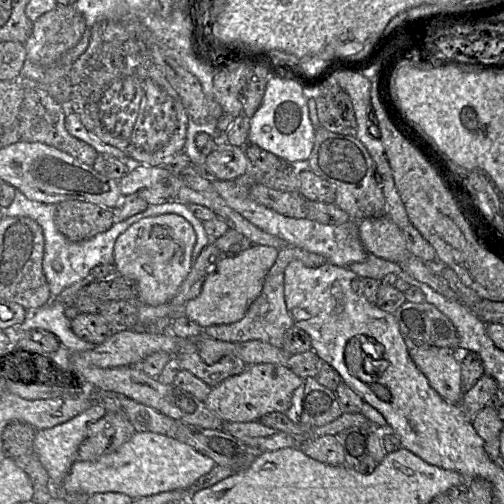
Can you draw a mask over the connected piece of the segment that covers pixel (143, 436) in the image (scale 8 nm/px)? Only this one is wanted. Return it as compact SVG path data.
M135 432L127 442L112 453L94 461L73 462L61 483L61 490L89 495L117 492L136 499L161 492L186 489L215 465L215 461L210 457L175 438L153 432Z

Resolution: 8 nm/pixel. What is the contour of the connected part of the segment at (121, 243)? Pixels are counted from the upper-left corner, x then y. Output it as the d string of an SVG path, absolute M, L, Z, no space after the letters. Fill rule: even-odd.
M177 214L142 218L128 227L115 241L114 266L118 274L134 283L140 304L158 306L169 302L192 267L196 233L192 225Z

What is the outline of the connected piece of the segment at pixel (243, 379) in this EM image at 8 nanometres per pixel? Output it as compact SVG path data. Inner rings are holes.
M254 364L248 366L242 373L228 377L213 387L204 402L223 421L256 421L267 413L286 412L302 380L287 365Z

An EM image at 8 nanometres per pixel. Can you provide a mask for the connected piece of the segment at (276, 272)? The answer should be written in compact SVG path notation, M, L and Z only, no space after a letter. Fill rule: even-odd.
M285 246L279 249L275 263L265 276L261 293L249 306L244 317L231 324L209 326L204 329L203 334L225 342L259 340L275 347L283 348L284 333L293 326L285 304L284 272L287 265L294 260L301 261L307 267L319 267L327 262L322 255L308 252L301 248Z

